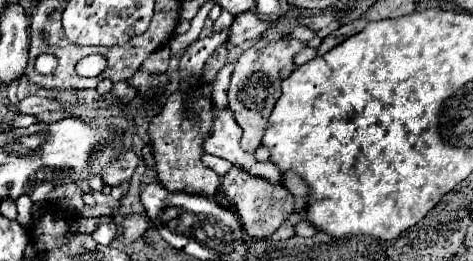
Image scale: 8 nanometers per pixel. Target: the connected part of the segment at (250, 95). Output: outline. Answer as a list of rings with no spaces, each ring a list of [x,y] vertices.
[[[281,33],[279,41],[275,41],[273,45],[261,45],[261,41],[257,41],[237,59],[237,67],[233,71],[229,87],[229,109],[233,111],[237,125],[243,129],[245,149],[249,153],[255,153],[255,149],[261,147],[261,139],[267,129],[267,119],[275,107],[275,101],[281,95],[281,81],[285,81],[295,69],[293,57],[301,49],[303,49],[301,41]]]

